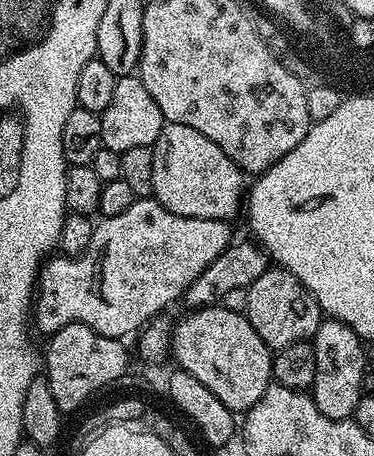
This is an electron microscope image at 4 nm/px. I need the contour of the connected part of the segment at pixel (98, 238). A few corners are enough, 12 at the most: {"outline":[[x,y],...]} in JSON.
{"outline":[[152,198],[41,265],[36,331],[140,333],[231,243]]}

